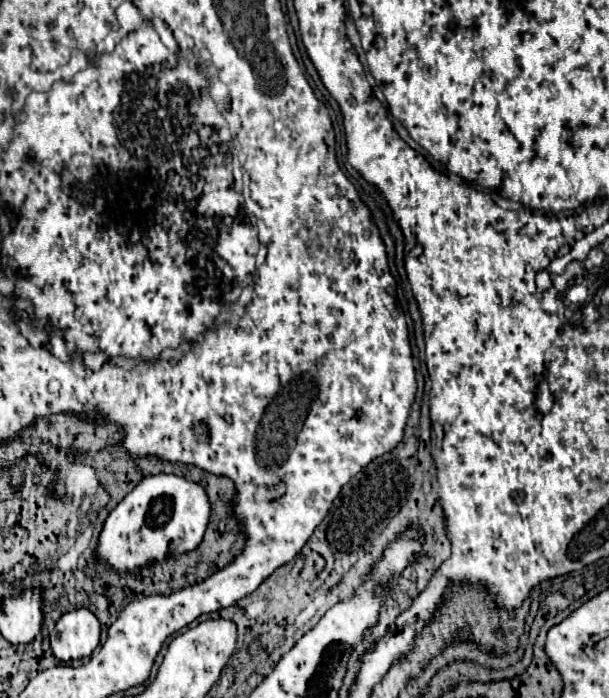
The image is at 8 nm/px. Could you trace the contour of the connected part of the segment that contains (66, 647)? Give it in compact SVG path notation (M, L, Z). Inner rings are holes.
M88 608L66 612L50 634L54 656L60 662L86 658L98 646L100 622Z

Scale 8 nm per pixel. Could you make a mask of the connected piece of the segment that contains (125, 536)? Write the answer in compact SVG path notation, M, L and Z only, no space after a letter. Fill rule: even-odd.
M174 474L144 476L134 490L110 512L98 540L96 556L116 570L138 570L154 560L194 550L204 536L210 518L206 490L192 480Z

